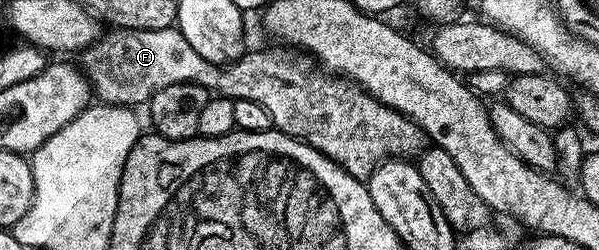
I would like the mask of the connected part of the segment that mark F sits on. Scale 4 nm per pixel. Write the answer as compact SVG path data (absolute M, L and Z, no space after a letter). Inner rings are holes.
M172 26L157 30L117 28L104 31L98 42L83 49L77 64L91 83L92 93L105 104L146 105L153 98L153 94L157 94L157 90L165 90L165 86L174 84L199 84L207 89L208 93L228 96L230 100L257 102L257 106L265 106L272 125L278 131L313 146L313 150L325 154L333 162L337 162L337 166L341 166L350 176L361 181L366 181L367 177L373 174L376 166L383 161L392 158L415 158L424 148L428 147L429 138L421 130L420 124L413 123L407 115L385 106L350 79L320 70L319 78L309 80L309 74L307 74L307 82L297 80L297 82L277 82L275 84L271 80L273 74L267 72L267 62L275 62L275 72L279 66L283 68L279 72L285 72L287 62L283 60L285 50L282 47L271 47L275 48L267 48L263 52L244 51L242 58L237 62L222 65L205 62L205 58L201 58L201 54L197 54L197 50L193 50L193 46L189 46L189 42L185 42L178 27ZM265 86L271 92L263 94Z

